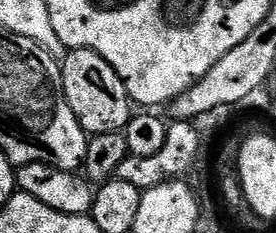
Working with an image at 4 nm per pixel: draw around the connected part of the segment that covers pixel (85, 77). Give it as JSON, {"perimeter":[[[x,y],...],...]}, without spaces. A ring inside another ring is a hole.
{"perimeter":[[[71,50],[61,60],[62,88],[68,105],[72,105],[72,113],[80,121],[80,125],[86,130],[87,136],[112,135],[125,132],[132,118],[132,100],[124,81],[100,57],[100,53],[92,53],[88,50]]]}

